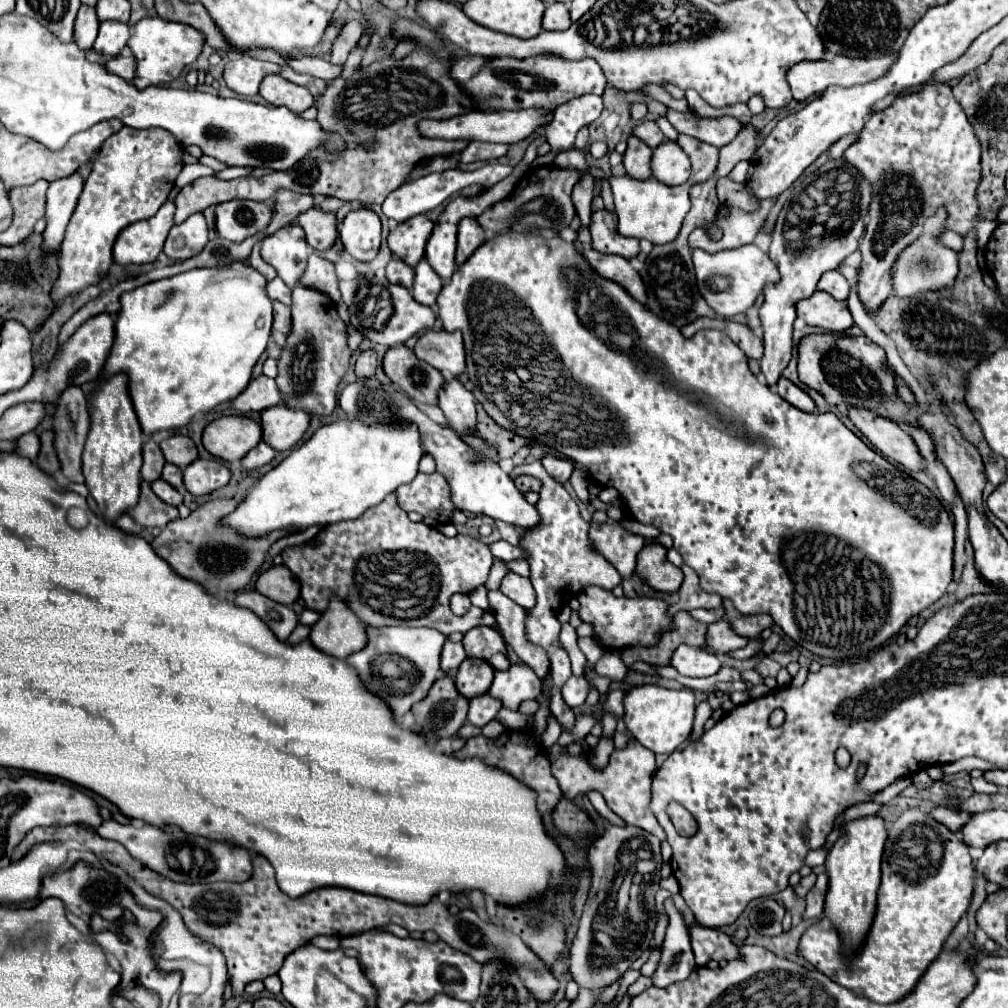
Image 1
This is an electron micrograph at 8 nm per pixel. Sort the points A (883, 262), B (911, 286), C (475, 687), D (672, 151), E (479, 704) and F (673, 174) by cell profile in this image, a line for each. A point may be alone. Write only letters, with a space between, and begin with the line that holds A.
A
B
C
D F
E

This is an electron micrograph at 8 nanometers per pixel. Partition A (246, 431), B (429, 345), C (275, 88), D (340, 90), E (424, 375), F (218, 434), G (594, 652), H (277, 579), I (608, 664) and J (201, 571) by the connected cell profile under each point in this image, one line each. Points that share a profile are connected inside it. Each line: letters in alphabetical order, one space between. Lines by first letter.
A F
B
C
D
E
G
H
I
J

